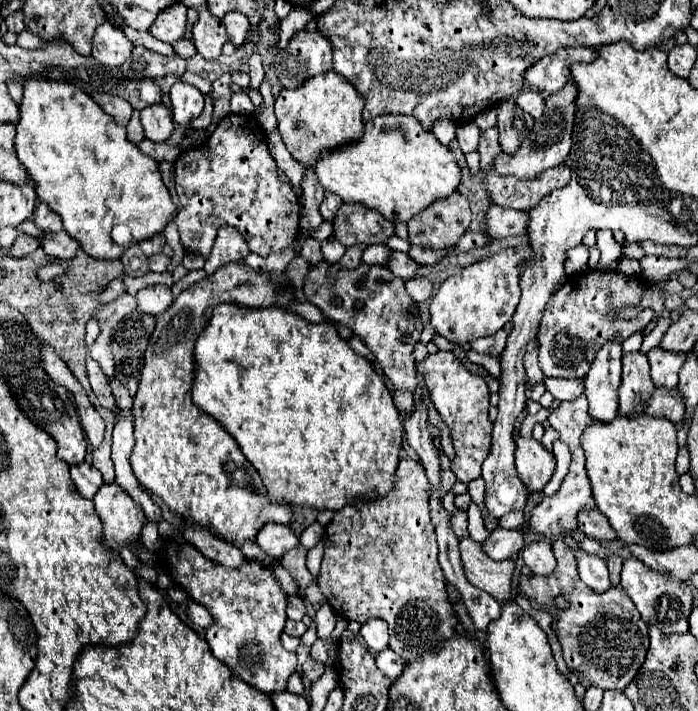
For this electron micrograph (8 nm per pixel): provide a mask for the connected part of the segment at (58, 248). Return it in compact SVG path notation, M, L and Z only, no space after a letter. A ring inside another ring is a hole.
M45 231L45 237L41 239L41 247L45 249L47 255L53 255L61 261L67 261L67 259L75 257L79 243L67 231L59 231L59 233Z

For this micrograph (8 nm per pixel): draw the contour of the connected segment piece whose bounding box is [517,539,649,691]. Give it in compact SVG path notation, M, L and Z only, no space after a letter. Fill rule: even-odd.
M561 539L553 541L553 553L557 559L557 569L551 575L521 575L517 593L521 597L527 597L531 603L539 603L551 609L563 659L585 689L599 687L623 691L645 661L649 647L647 623L643 623L639 611L635 611L631 599L621 587L611 587L605 593L595 593L583 585L577 573L577 559ZM557 597L563 597L569 607L559 609L555 603Z

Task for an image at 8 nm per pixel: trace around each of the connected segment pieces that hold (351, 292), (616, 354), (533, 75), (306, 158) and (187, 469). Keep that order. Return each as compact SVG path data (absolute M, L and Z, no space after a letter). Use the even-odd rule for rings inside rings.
M397 251L393 253L389 267L359 265L355 271L341 269L335 277L327 275L327 267L327 263L311 267L311 273L305 281L307 299L313 305L317 305L327 319L339 321L367 343L367 347L373 351L379 365L383 367L385 375L397 389L415 393L419 381L413 359L413 347L419 343L423 323L419 319L417 303L405 291L405 281L415 277L419 265L407 253Z
M609 339L595 355L595 361L585 377L585 393L589 399L589 415L593 421L613 421L617 417L617 407L619 407L619 397L617 389L621 383L621 341L619 339Z
M563 47L559 51L555 51L553 55L543 57L539 63L531 65L525 71L523 77L523 85L545 93L545 95L553 95L559 93L569 81L571 81L571 73L569 67L575 61L583 61L589 63L595 59L595 51L587 49L587 47Z
M335 71L319 73L293 91L283 87L275 101L275 117L283 143L287 145L289 153L305 167L311 167L321 151L359 139L363 135L361 111L363 99L355 87L351 87L351 83Z
M231 263L217 269L211 277L191 285L181 291L179 297L171 303L171 307L157 317L155 331L151 333L145 365L139 379L139 391L135 395L135 447L131 453L131 467L139 479L139 483L159 499L163 499L171 511L175 511L181 519L187 517L191 523L207 527L215 531L215 535L235 547L241 547L245 541L255 541L259 527L265 521L289 523L293 513L287 503L273 503L269 499L267 487L263 485L255 467L241 453L237 441L207 413L199 411L191 401L191 383L193 383L193 345L201 329L209 323L211 311L221 303L239 303L247 307L267 307L279 303L279 287L287 285L283 277L257 275L247 265Z

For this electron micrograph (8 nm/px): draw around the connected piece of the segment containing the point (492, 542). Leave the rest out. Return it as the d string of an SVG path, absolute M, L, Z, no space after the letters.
M497 527L495 531L491 531L491 535L481 545L483 545L483 551L493 561L505 561L521 551L523 531L507 531L507 529Z

